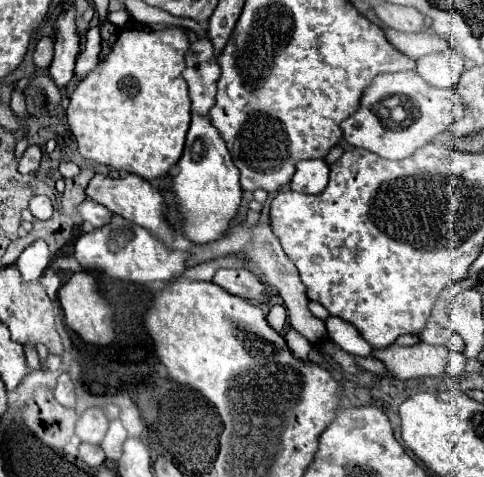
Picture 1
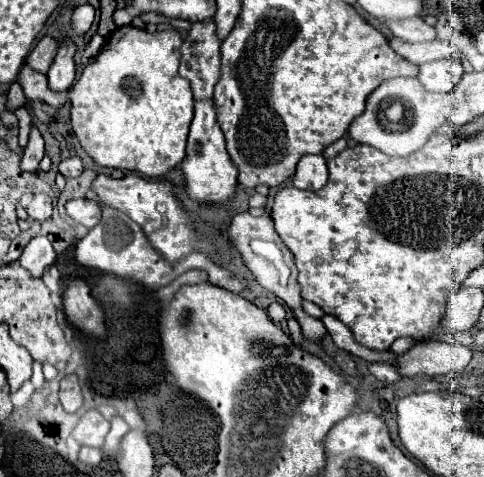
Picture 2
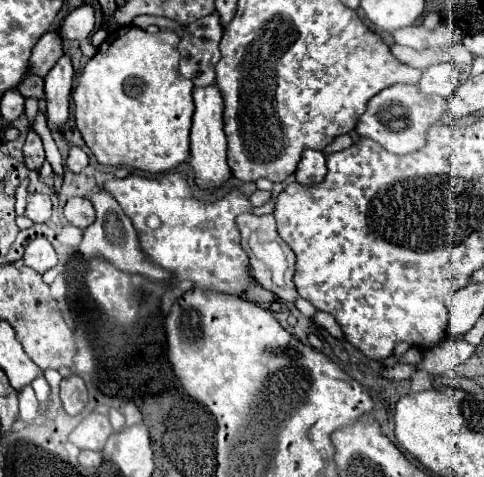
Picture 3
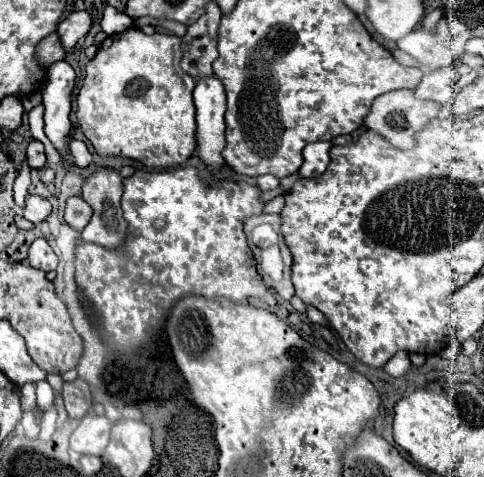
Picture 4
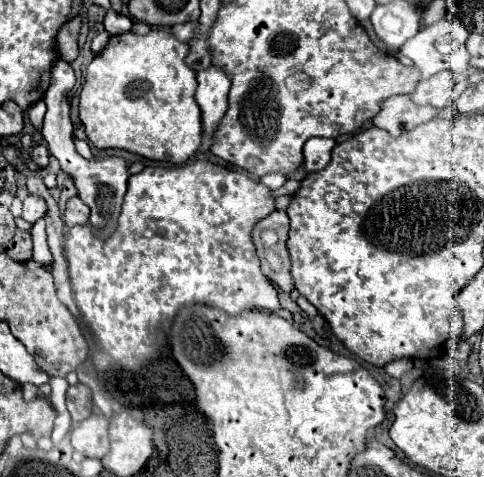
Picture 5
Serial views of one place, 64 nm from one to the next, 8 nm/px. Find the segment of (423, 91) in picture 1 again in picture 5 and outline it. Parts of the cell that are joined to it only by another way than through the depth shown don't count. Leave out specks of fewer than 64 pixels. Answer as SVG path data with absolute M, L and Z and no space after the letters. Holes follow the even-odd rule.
M400 94L390 96L380 104L380 112L372 118L372 124L376 128L386 130L394 138L400 138L418 124L424 124L438 116L438 112L440 112L438 108L414 104L410 94Z

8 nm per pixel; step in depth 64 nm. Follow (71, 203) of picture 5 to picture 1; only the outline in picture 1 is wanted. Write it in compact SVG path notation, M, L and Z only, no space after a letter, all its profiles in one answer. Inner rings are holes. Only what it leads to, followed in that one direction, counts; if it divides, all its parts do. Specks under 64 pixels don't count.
M84 200L84 202L78 206L78 210L80 210L82 218L84 218L86 222L90 222L94 228L102 228L102 226L108 224L108 222L112 220L112 216L114 216L106 206L102 206L102 204L98 204L98 202L92 202L92 200Z

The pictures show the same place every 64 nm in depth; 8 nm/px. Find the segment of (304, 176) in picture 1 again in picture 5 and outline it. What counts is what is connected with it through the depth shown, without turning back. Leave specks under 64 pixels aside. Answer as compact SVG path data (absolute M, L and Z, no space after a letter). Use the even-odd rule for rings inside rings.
M312 138L304 144L304 168L306 172L324 170L330 162L330 152L334 148L332 138Z

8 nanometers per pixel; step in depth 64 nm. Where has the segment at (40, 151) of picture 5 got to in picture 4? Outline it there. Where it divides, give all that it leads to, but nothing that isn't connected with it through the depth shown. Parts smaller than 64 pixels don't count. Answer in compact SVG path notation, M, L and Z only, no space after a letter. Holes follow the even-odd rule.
M30 140L28 148L26 148L26 158L28 158L28 166L30 168L44 168L46 166L46 156L44 156L44 146L38 140Z

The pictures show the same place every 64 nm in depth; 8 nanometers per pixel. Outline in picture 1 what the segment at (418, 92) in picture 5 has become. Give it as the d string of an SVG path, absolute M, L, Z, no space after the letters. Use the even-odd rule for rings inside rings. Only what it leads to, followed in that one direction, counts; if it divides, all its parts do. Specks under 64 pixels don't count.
M446 48L436 54L428 54L416 60L416 72L424 76L432 86L454 88L464 72L464 58L454 48Z

